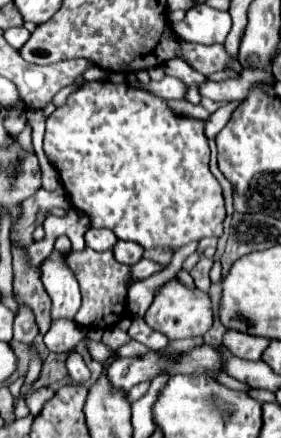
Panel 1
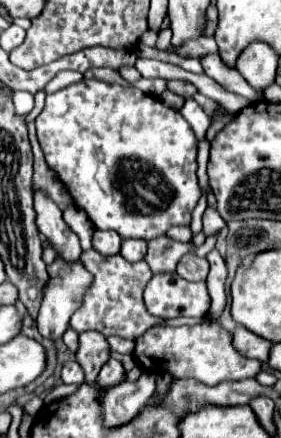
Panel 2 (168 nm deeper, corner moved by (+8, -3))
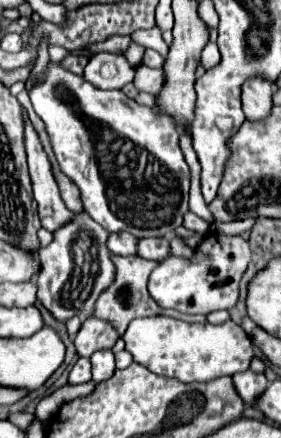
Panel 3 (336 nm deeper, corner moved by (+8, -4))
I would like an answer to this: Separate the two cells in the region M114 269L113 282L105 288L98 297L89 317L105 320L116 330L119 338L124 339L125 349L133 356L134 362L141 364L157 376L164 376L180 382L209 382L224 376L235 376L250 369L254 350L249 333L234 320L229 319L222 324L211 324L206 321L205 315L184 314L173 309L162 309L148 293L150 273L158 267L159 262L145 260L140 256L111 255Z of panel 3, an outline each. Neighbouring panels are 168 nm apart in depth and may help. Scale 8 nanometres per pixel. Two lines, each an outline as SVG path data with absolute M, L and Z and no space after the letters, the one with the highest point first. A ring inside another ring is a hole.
M111 255L111 262L114 269L113 282L105 288L98 297L93 311L89 317L93 319L105 320L105 323L110 323L116 330L119 338L123 339L127 332L128 325L132 320L146 318L151 316L163 316L183 320L187 323L206 323L205 315L184 314L173 309L162 309L148 293L148 283L150 273L158 267L159 262L153 260L145 260L140 256L118 256Z
M151 316L132 320L128 325L127 332L123 336L126 351L133 356L134 362L141 364L157 376L164 376L180 382L209 382L224 376L235 376L240 372L250 369L254 350L249 333L234 320L229 319L222 324L211 323L187 323L183 320L163 316Z

